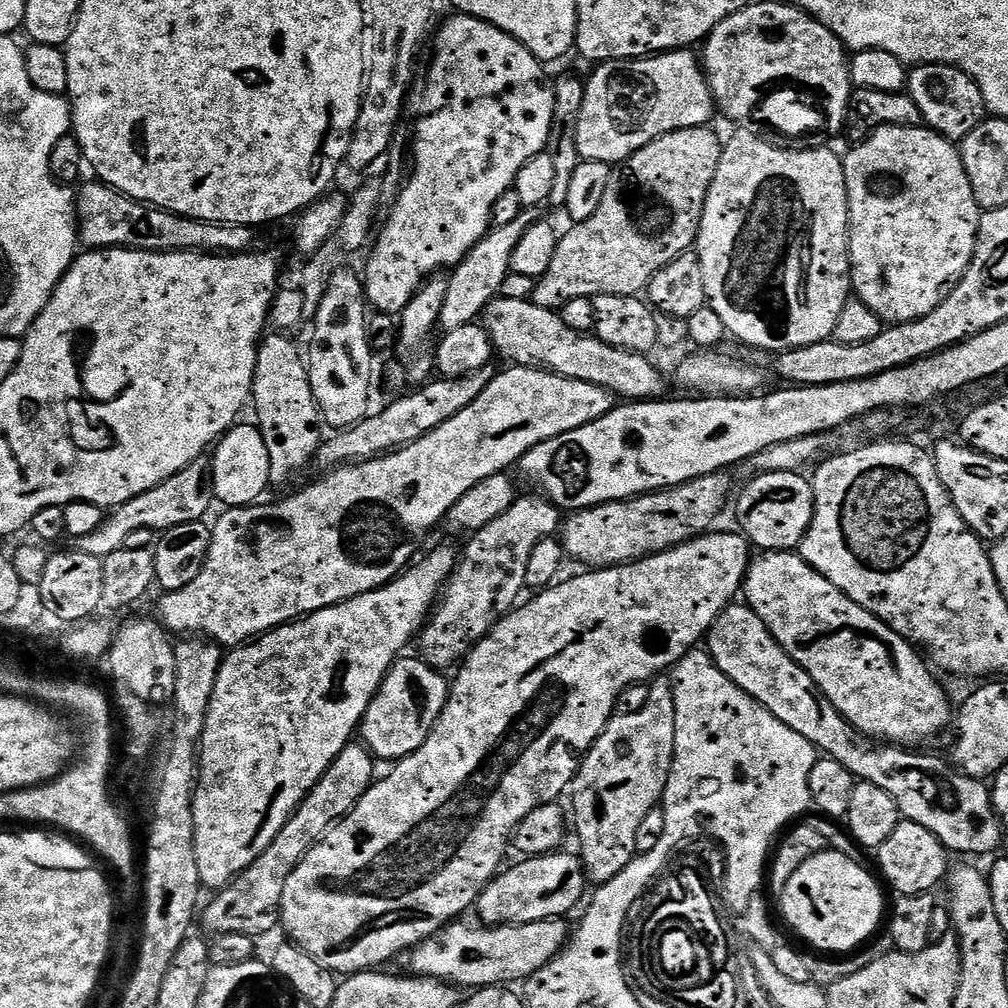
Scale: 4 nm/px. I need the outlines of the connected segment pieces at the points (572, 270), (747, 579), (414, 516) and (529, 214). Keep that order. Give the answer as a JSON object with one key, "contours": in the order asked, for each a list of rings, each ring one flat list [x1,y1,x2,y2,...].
{"contours":[[[708,126,687,128,659,136,623,164,613,167,606,194,602,198,602,206,598,206,598,214,581,224,573,223,572,229,557,239,550,270,546,270,546,274,542,274,536,281,530,297,532,303,559,310,563,304,574,298,606,294,640,296,647,289,650,278,654,278,654,274,658,274,662,266,674,262,674,258,689,251,695,245,696,235,700,232,706,194,724,153,722,140,712,130]],[[795,551,764,552,757,556,760,557,757,560,755,557,749,563,748,573,745,574,742,585,742,596,750,609,751,615,753,617,756,615,764,623,761,625,780,643,782,650,786,650,786,654,790,654,790,658,794,658,794,662,798,662,798,666,802,666,802,670,806,670,806,674,810,674,810,678,820,688,821,694,856,727,857,732,869,738,879,738,881,741,891,742,896,746,920,746,916,744,924,744,927,740,934,739,939,732,944,732,947,728,949,731,954,720,954,704,952,708,947,694,944,693,943,686,932,677,933,669,931,667,928,669,924,665,925,657,909,641,898,635,888,624,883,624,872,612,866,611,862,606,854,603,846,594,842,594,842,590,838,590,838,586,834,586,826,577,818,574,818,570,814,570,809,566]],[[508,366,508,369,504,373,493,375,493,378,487,386,482,390,482,394,478,394,478,398,474,402,470,402,470,406,466,406,466,410,462,410,458,414,454,414,454,418,450,418,450,422,442,422,442,426,438,426,434,431,426,433,422,438,418,438,412,444,407,444,405,448,398,448,395,452,385,452,383,456,376,456,373,460,361,460,359,462,349,462,347,464,341,464,329,471,327,474,324,474,324,477,321,480,316,480,313,484,308,484,305,486,301,492,296,492,293,496,288,496,285,500,280,500,277,504,264,504,265,502,257,502,246,508,229,508,227,510,221,511,221,516,217,518,216,524,211,525,212,530,212,541,210,542,210,550,206,554,206,562,202,566,202,570,198,574,198,578,194,578,194,582,190,582,190,586,182,586,182,590,177,592,164,592,161,595,160,600,160,613,158,613,158,619,161,624,164,625,165,629,169,633,175,634,175,632,184,632,180,634,199,634,201,637,207,638,221,646,227,646,227,644,232,644,228,646,243,646,253,638,259,638,264,635,265,632,271,632,273,628,280,628,283,624,291,624,293,620,301,619,308,615,309,612,317,612,323,608,329,608,335,604,341,604,344,600,349,600,355,596,361,596,367,592,373,592,374,589,380,588,383,584,390,584,397,576,401,575,413,563,414,557,417,555,416,547,420,544,420,539,435,526,436,523,443,521,447,517,448,511,455,506,458,501,466,495,471,488,478,486,478,482,482,482,486,478,490,478,494,474,499,472,504,472,508,470,508,467,515,465,522,457,528,453,531,448,538,446,542,442,546,442,550,438,555,436,561,436,566,434,570,430,578,430,582,426,586,426,590,422,594,422,598,418,602,418,607,412,611,412,614,407,614,397,611,392,607,392,604,388,599,388,594,386,590,382,582,382,581,380,571,380,565,376,555,376,552,372,545,372,538,368,526,368,523,366]],[[524,209,518,214,518,218,514,218,514,222,488,231,470,250,470,254,466,254,460,265,451,269,447,277,446,302,442,306,438,321,444,332,458,330,458,326,473,323,483,313,487,304,500,296,502,282,512,272,510,258,514,254,514,246,518,246,522,234,526,234,526,230,530,230,530,226,535,224,537,219,537,209]]]}

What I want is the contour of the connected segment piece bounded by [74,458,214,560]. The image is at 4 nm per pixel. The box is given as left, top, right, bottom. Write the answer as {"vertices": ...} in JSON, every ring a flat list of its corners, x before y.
{"vertices":[[201,458,190,462,190,466,178,470,178,474,154,486,154,490,146,490,146,494,138,494,138,498,121,504,119,508,111,509,98,526,98,530,90,530,90,534,75,537,75,551,94,554,94,558,103,560,104,557,114,554,114,550,122,548,125,539,134,530,150,530,159,534,174,526,182,526,185,522,204,520,208,507,214,504,214,493,210,487,211,478,212,469,207,459]]}

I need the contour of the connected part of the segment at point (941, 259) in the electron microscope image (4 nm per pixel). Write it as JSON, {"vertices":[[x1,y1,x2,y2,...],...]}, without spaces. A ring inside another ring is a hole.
{"vertices":[[885,126,875,129,869,136,872,137,862,141,857,148,850,149,848,156,843,157,844,181,848,191,848,253,852,259,852,290,863,304,874,310,874,314,879,316,885,325,905,324,930,314,930,310,937,308,964,277,964,272,974,258,982,210,978,202,974,202,974,190,970,190,970,178,966,178,966,166,962,166,960,149,953,141,938,135,927,126,919,128]]}

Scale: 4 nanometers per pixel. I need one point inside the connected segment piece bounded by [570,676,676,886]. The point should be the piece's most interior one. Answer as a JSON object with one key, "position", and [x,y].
{"position":[623,777]}

